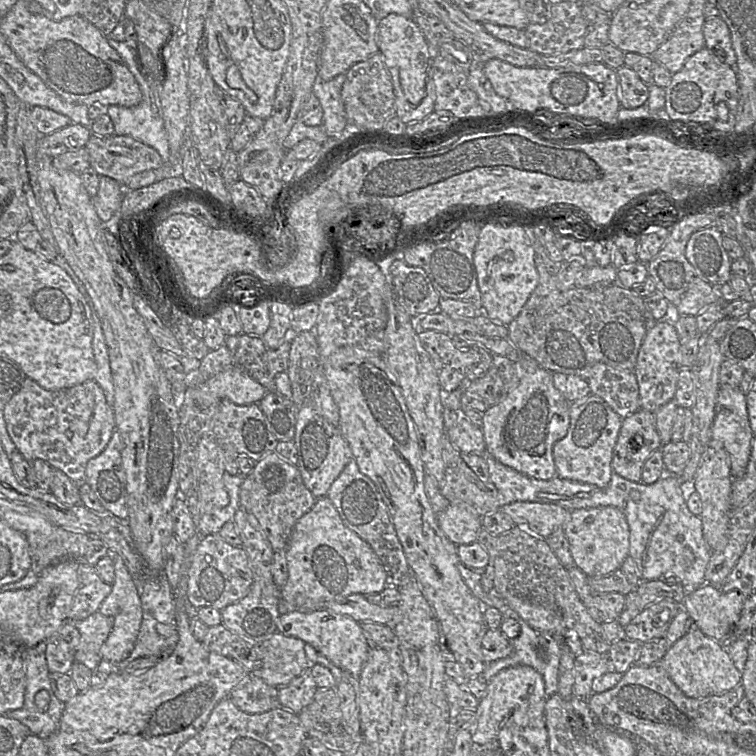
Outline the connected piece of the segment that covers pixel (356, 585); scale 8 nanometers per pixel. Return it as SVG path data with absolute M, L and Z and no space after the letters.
M327 497L316 499L314 506L296 522L285 552L288 579L281 587L281 597L282 601L297 607L298 610L323 609L327 603L338 598L351 594L367 596L379 593L387 587L387 572L373 549L344 526L338 511Z

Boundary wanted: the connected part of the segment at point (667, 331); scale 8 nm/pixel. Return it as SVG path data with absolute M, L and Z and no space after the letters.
M667 320L656 322L645 335L633 370L639 386L641 410L655 413L674 398L679 374L682 370L681 346L682 340L674 324Z

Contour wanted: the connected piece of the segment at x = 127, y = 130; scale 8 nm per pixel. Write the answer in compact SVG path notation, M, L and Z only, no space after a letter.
M108 38L109 45L116 50L122 60L125 62L131 73L134 75L142 93L141 102L133 107L124 107L118 105L108 106L107 115L111 118L116 135L130 136L154 148L161 156L162 161L166 162L170 157L170 149L167 132L162 117L161 105L158 96L158 84L150 85L139 72L134 60L134 47L125 41L115 41Z

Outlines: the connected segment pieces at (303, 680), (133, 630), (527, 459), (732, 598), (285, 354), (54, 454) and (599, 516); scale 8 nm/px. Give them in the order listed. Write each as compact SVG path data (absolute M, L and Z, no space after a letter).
M310 667L289 684L278 688L279 706L299 714L318 690Z
M113 555L115 579L110 594L101 603L98 612L112 619L112 630L103 643L100 654L103 660L120 662L133 650L142 622L142 606L135 581L119 555Z
M520 355L518 359L512 360L519 360L521 363L521 379L518 385L511 390L506 398L502 400L500 403L490 406L484 413L483 413L483 420L481 424L481 429L483 431L484 440L486 444L485 455L493 457L500 463L514 470L527 475L529 477L538 479L538 480L552 480L557 477L557 471L554 463L553 458L553 447L556 442L563 439L569 429L570 425L570 417L569 417L569 401L564 398L561 392L554 386L553 384L553 373L540 367L537 362L527 356Z
M705 583L687 593L679 604L703 634L719 641L731 633L738 621L743 596L737 590L726 593L719 586Z
M289 328L277 349L267 347L260 336L245 333L227 336L224 345L233 352L234 365L241 367L267 391L273 391L276 388L275 376L287 371L290 343L297 334Z
M26 378L20 390L4 403L3 414L7 432L26 460L42 459L75 483L85 482L88 461L105 449L116 431L112 406L94 379L68 389L46 390Z
M616 507L577 509L571 511L564 527L574 566L589 578L603 576L620 569L629 557L630 530L624 513Z

